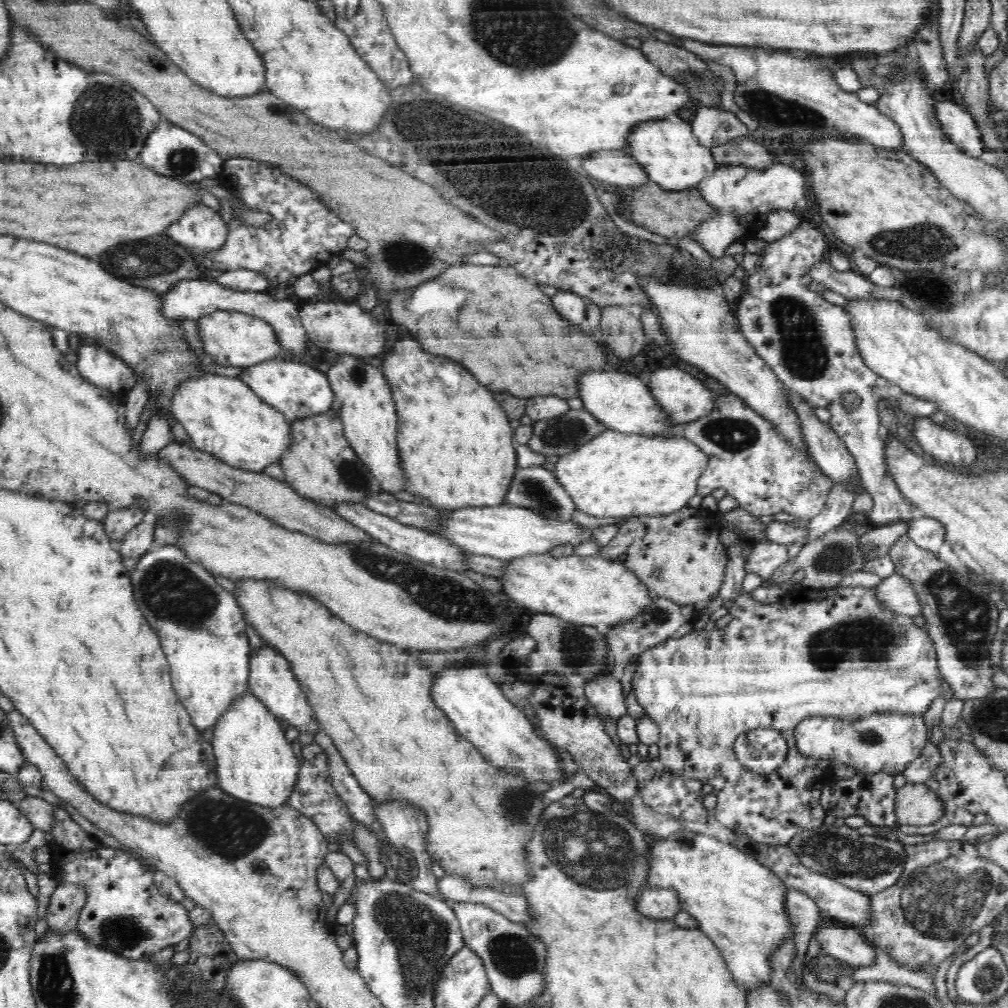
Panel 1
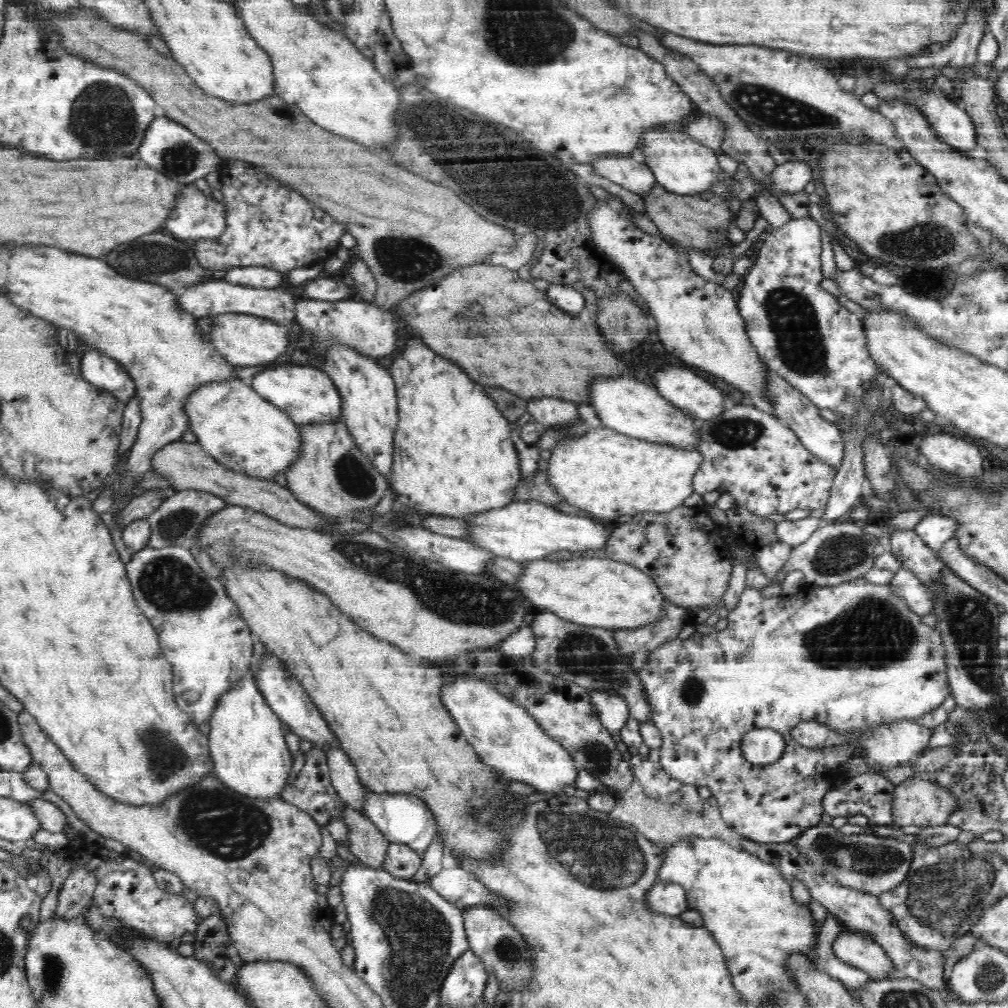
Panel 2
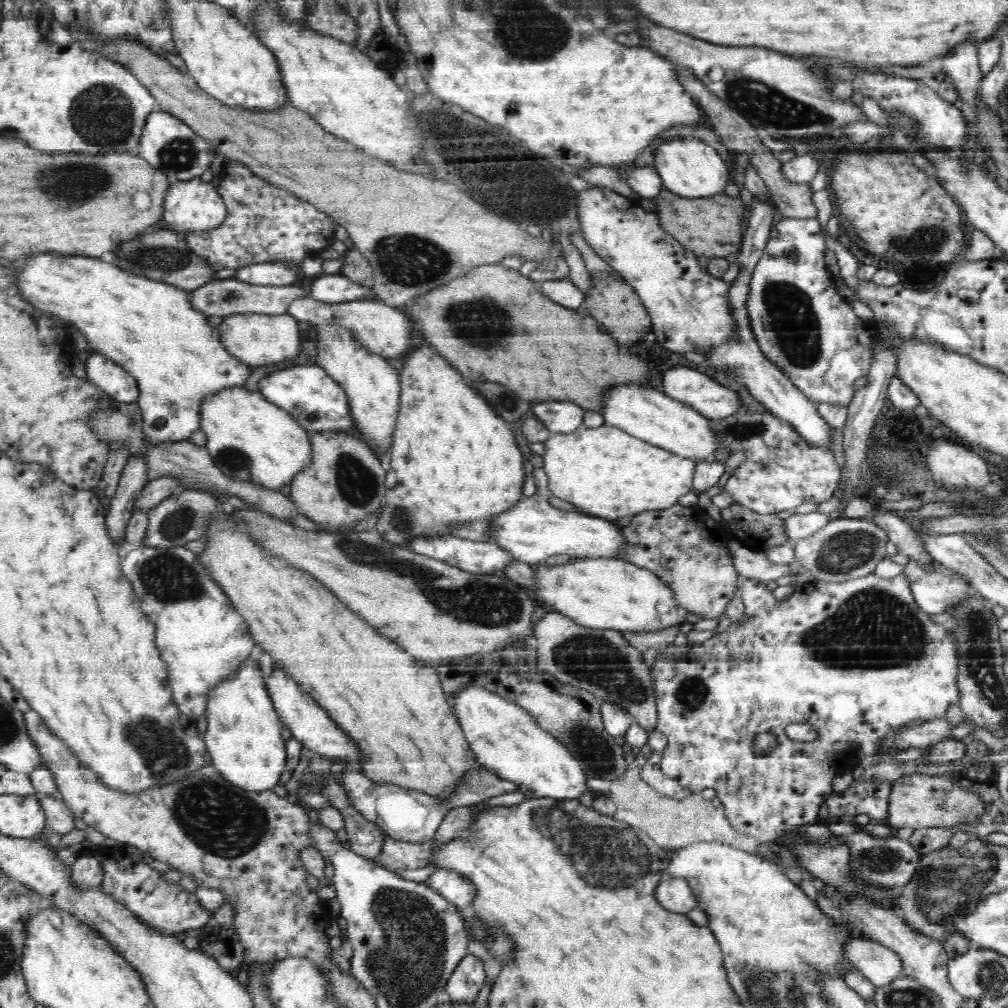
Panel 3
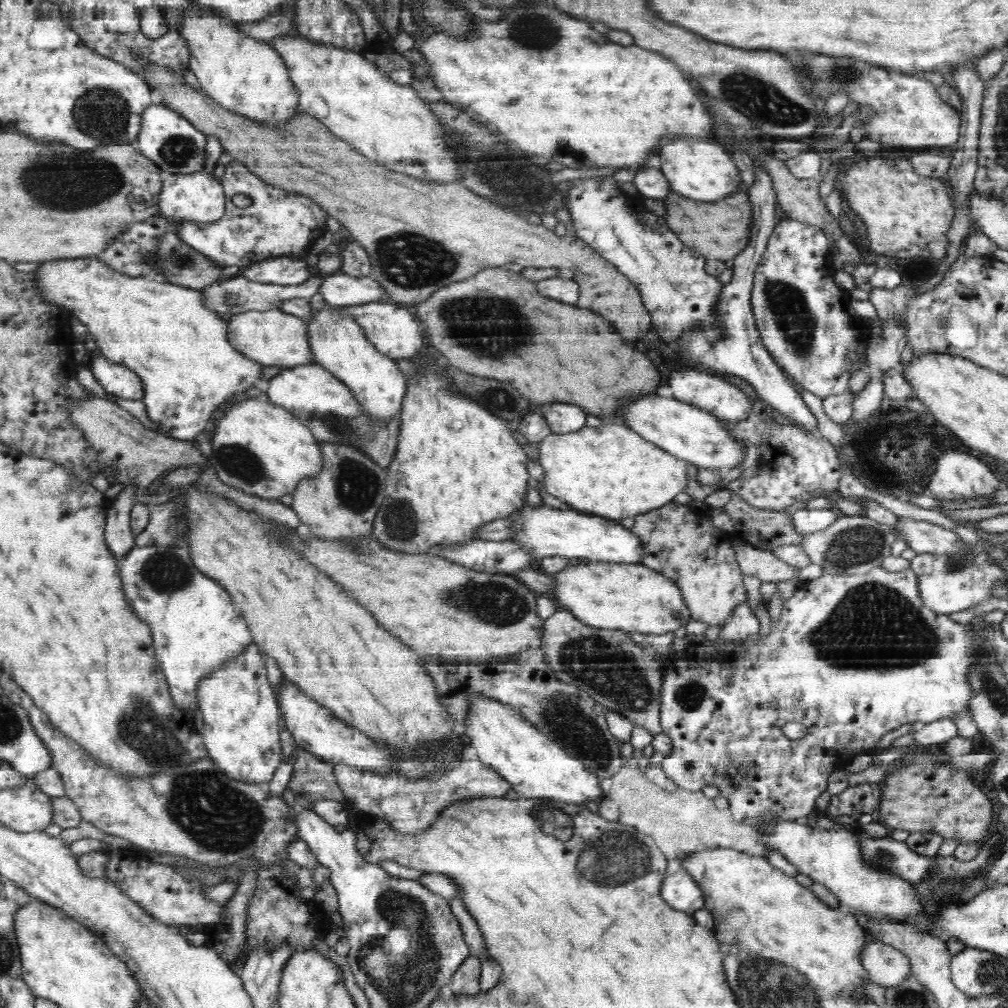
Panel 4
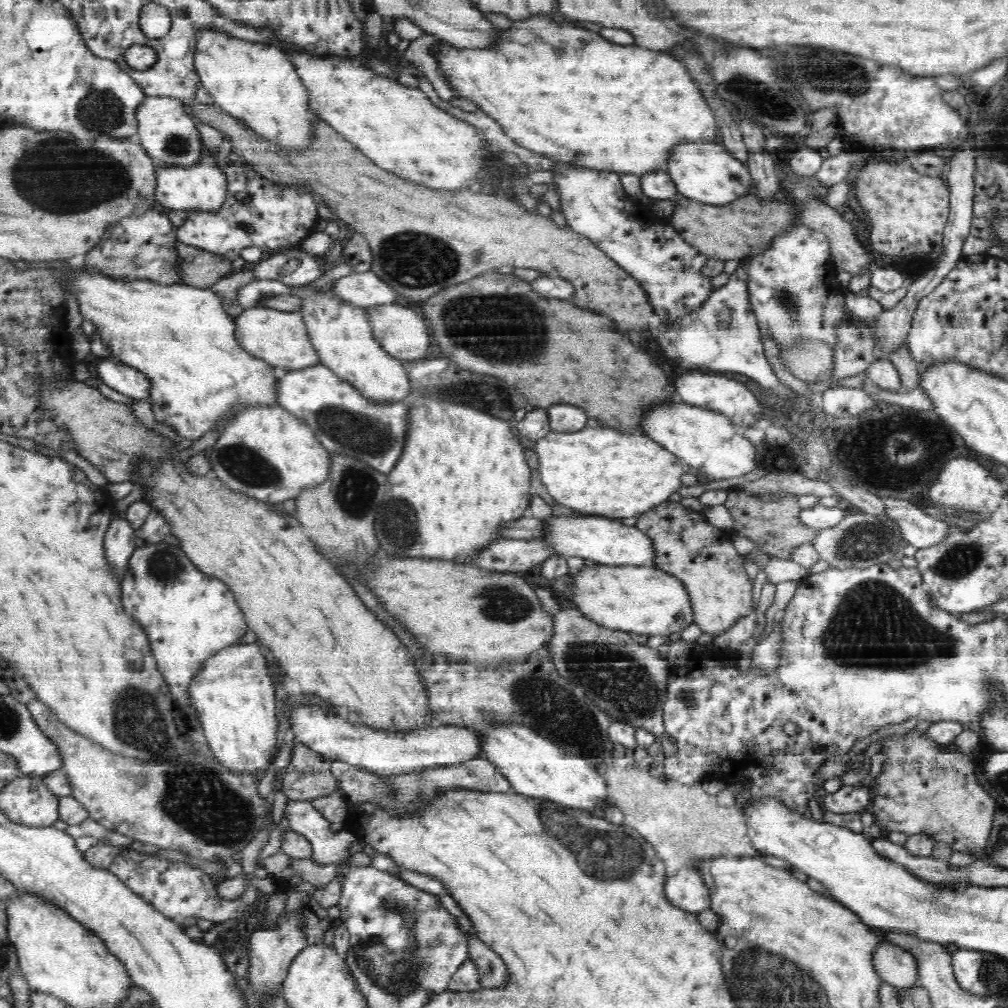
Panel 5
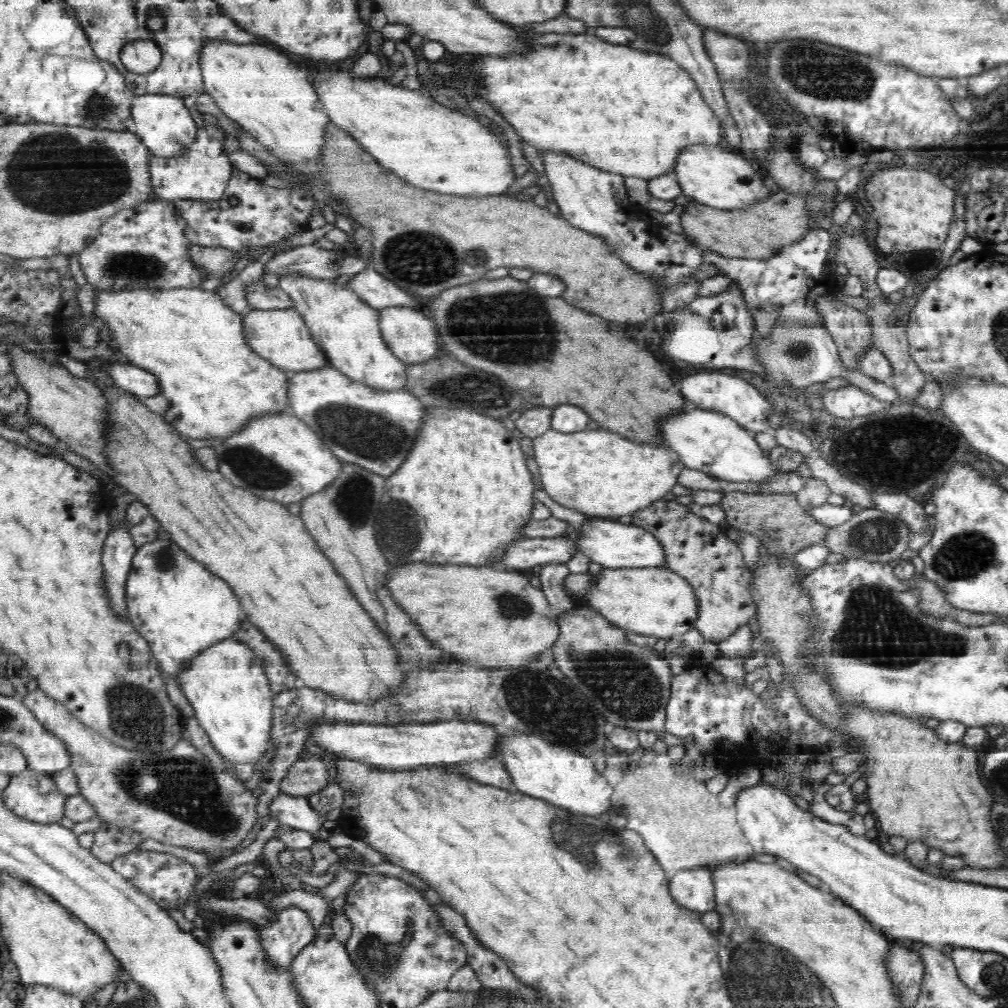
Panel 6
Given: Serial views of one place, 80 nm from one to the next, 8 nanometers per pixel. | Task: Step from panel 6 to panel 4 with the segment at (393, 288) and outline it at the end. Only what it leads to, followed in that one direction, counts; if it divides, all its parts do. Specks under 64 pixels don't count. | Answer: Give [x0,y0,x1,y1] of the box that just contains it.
[318,271,388,308]

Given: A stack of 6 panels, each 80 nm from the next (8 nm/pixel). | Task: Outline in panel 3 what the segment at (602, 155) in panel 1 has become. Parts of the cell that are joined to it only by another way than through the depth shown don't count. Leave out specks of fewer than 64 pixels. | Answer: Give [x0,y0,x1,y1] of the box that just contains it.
[615,164,662,198]

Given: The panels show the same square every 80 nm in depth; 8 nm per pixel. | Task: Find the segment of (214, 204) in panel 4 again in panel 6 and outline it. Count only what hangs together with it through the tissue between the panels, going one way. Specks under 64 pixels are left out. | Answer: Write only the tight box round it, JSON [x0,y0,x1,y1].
[148,126,234,203]

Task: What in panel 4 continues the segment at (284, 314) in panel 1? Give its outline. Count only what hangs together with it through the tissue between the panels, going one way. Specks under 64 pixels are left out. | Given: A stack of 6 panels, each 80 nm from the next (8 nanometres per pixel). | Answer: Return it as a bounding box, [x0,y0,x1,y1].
[201,272,330,314]

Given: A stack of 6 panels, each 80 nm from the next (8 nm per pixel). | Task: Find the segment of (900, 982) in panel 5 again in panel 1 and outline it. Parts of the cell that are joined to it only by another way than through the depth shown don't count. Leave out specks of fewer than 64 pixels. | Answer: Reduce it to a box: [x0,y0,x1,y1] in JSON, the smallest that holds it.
[814,919,878,968]

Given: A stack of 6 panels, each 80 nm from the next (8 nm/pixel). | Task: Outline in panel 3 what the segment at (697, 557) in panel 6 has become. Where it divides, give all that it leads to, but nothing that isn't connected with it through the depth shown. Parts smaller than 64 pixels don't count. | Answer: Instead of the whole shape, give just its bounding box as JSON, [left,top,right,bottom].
[620,504,739,620]

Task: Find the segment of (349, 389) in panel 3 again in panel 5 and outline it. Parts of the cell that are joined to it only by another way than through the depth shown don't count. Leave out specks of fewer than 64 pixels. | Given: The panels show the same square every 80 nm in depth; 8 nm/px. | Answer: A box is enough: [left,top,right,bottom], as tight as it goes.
[290,283,411,399]

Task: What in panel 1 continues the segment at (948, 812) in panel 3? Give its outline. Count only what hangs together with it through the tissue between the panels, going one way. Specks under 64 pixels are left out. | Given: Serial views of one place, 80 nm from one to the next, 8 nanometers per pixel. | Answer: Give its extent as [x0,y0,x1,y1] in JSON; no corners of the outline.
[895,783,946,826]

